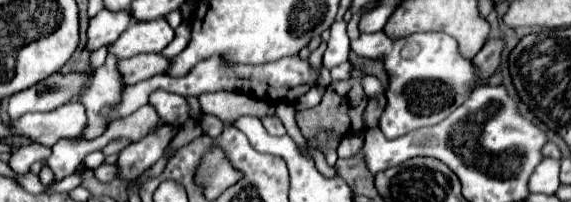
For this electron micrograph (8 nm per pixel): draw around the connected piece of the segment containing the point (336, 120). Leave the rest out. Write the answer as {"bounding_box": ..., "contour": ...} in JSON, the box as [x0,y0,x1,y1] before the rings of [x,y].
{"bounding_box":[296,71,368,139],"contour":[[[352,71],[352,79],[350,81],[332,81],[328,87],[326,87],[326,93],[322,97],[322,103],[312,107],[312,109],[306,109],[306,111],[298,111],[296,113],[296,121],[298,121],[298,127],[302,131],[302,135],[306,139],[310,139],[318,129],[332,129],[340,135],[348,133],[348,131],[362,131],[364,129],[364,121],[362,121],[362,113],[366,109],[366,103],[368,103],[368,97],[366,93],[362,91],[360,87],[360,77],[362,73],[360,71]]]}

